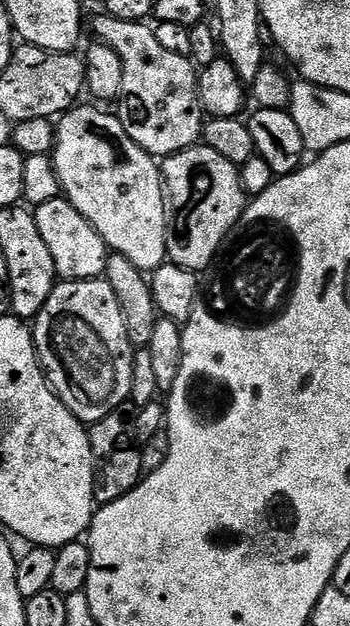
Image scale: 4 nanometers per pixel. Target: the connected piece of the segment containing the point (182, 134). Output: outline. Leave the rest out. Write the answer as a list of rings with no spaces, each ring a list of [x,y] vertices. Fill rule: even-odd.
[[[102,17],[95,23],[94,38],[101,43],[108,43],[121,57],[123,62],[123,95],[127,99],[127,115],[122,116],[129,137],[141,149],[156,157],[176,155],[187,147],[194,147],[203,138],[205,110],[199,99],[199,76],[197,67],[187,55],[169,52],[155,36],[154,30],[146,22],[130,23],[120,19]]]

